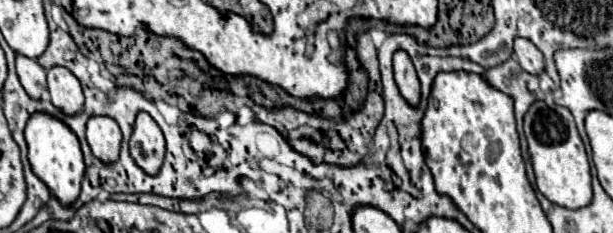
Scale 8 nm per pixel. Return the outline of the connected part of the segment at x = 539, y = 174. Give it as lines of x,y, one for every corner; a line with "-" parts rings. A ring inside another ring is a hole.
535,101
525,115
525,137
529,143
529,155
535,171
537,189
551,203
557,203
565,209
587,207
593,199
591,169
583,141
577,133
569,109
559,105
547,105
545,101

